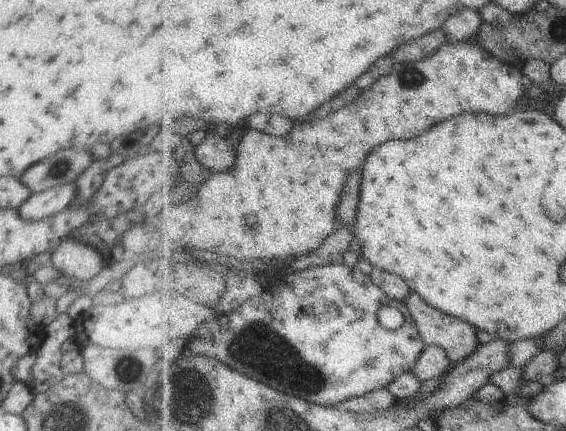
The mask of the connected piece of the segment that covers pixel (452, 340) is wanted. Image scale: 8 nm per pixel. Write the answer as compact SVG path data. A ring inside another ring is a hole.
M414 292L407 303L427 346L444 346L454 365L468 360L481 347L474 324L430 306L418 292Z

